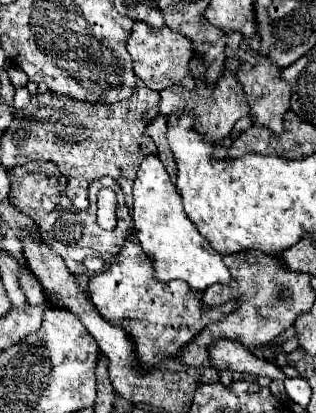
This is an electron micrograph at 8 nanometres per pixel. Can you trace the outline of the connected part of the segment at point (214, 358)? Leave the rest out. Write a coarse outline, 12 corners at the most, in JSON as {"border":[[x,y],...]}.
{"border":[[234,341],[210,347],[210,361],[218,369],[286,379],[268,361],[258,359]]}

